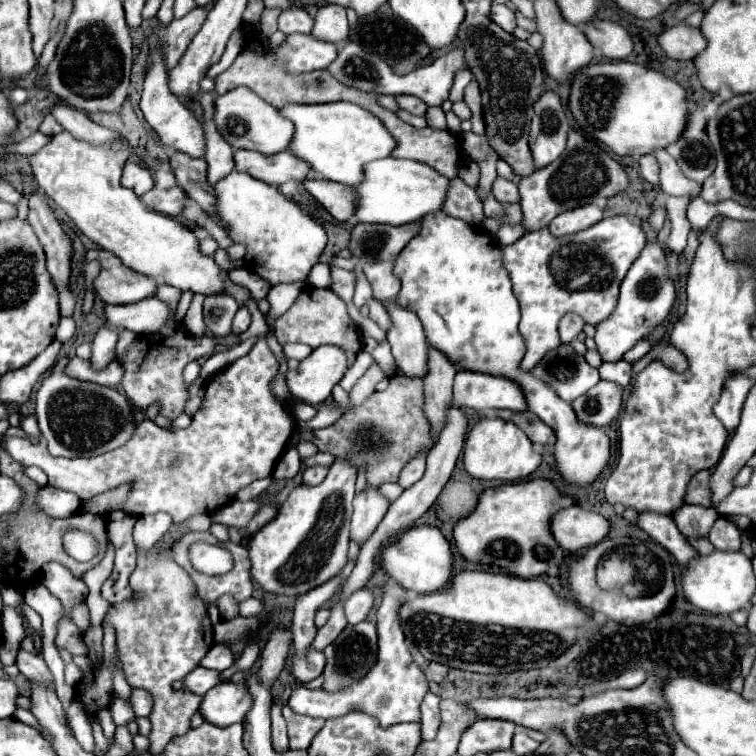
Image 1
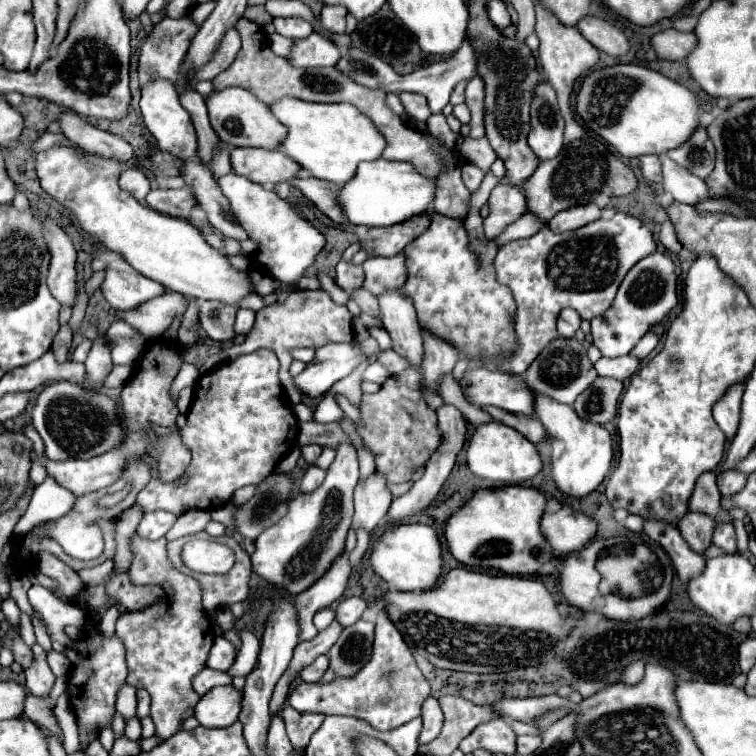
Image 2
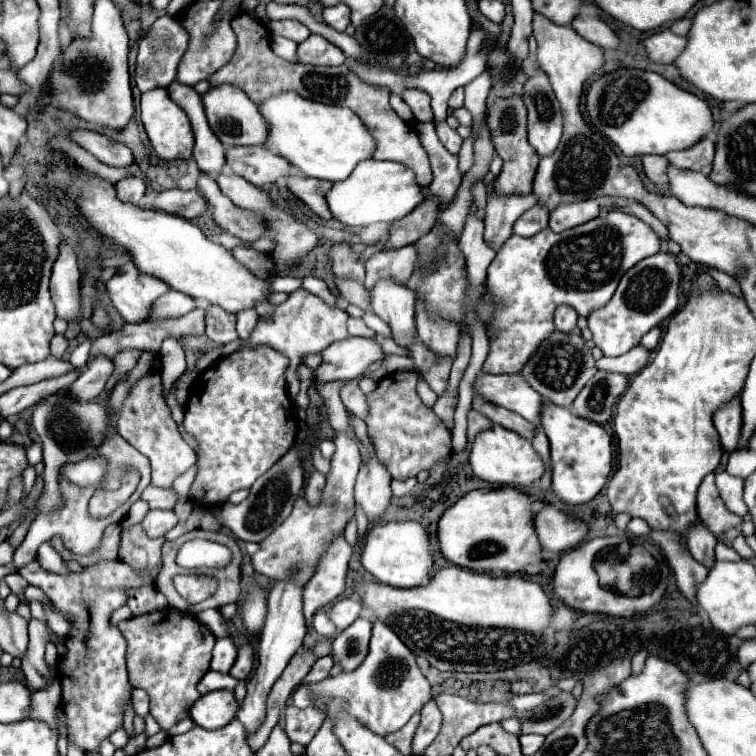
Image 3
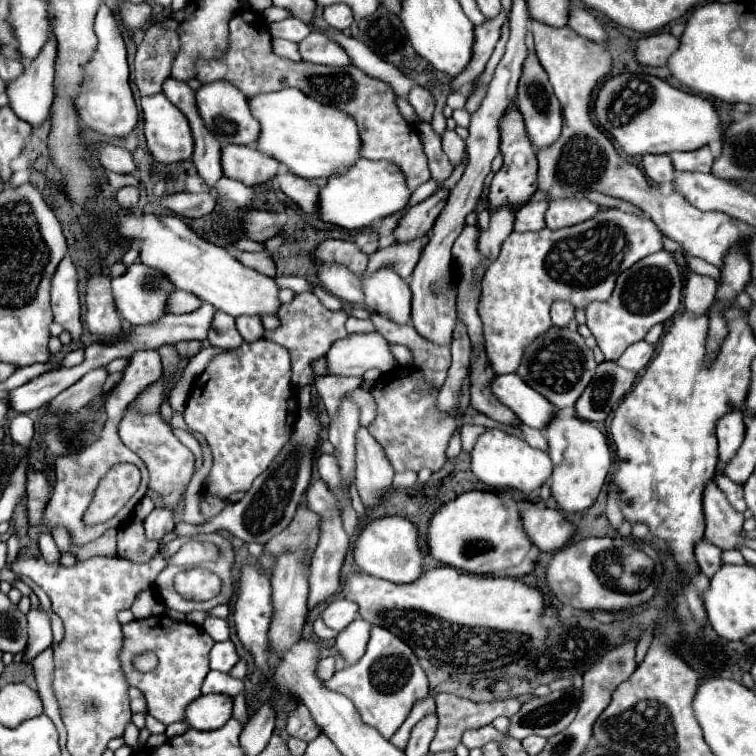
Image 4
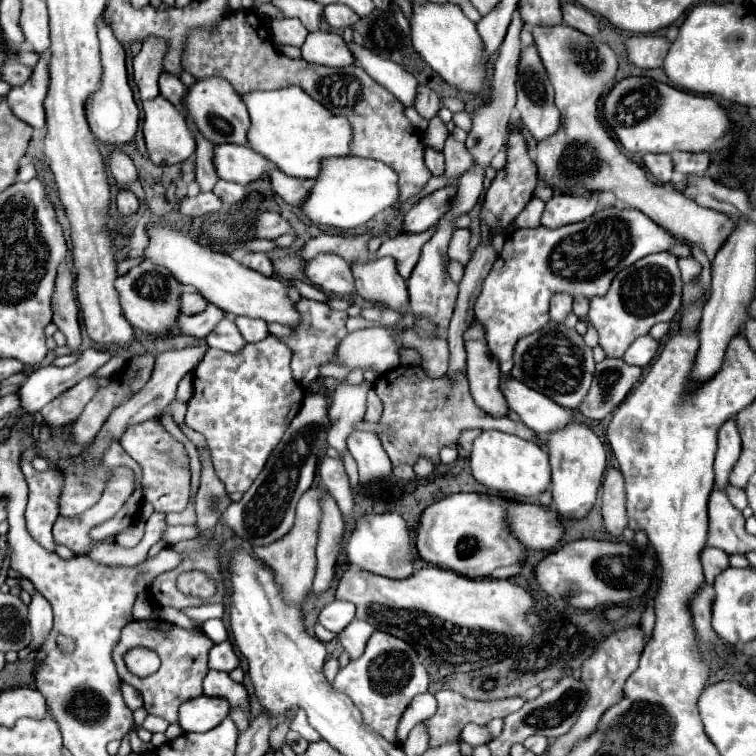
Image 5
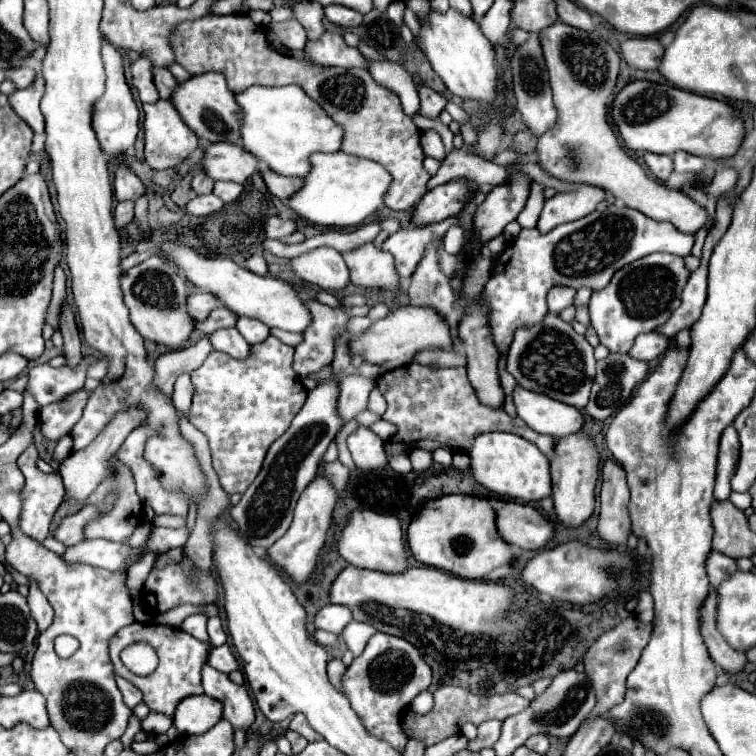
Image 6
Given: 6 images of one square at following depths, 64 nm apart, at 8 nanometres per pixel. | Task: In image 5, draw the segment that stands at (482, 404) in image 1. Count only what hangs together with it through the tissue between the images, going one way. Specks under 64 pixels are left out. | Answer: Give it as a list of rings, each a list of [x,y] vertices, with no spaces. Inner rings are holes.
[[[516,378],[502,382],[502,392],[508,406],[520,416],[520,420],[540,436],[562,430],[574,422],[572,410],[562,408],[540,392],[534,392],[532,388],[520,384]]]

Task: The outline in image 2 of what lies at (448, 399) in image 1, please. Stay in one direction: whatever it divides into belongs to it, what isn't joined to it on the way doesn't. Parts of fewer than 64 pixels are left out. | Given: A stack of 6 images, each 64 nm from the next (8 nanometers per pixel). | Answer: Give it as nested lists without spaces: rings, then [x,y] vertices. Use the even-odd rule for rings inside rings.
[[[422,330],[424,336],[424,362],[422,362],[422,376],[430,390],[436,392],[436,380],[444,374],[450,374],[458,358],[462,356],[460,350],[454,348],[454,344],[434,336],[432,332]]]

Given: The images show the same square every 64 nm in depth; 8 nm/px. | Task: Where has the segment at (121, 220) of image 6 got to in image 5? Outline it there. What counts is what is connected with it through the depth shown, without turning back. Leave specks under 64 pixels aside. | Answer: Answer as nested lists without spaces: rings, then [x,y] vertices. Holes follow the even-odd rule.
[[[120,192],[118,194],[118,214],[120,216],[132,216],[138,210],[138,200],[132,192]]]

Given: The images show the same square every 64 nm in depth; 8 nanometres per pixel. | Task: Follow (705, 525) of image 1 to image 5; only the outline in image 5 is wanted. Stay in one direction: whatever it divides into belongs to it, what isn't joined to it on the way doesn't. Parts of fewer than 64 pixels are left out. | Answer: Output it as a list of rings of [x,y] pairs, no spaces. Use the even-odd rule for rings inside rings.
[[[706,546],[704,552],[702,552],[702,566],[704,566],[706,582],[708,582],[708,584],[714,584],[716,576],[718,576],[722,570],[730,568],[730,560],[728,560],[728,554],[726,554],[726,552]]]

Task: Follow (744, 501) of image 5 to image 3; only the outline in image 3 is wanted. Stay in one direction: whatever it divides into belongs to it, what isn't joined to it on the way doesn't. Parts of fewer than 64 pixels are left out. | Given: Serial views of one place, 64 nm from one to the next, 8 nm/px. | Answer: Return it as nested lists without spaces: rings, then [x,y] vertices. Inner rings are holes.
[[[718,472],[716,474],[716,486],[718,486],[720,496],[726,502],[726,506],[728,506],[730,512],[740,514],[740,516],[744,516],[748,512],[748,510],[744,510],[746,506],[744,506],[744,500],[742,500],[744,480],[734,478],[734,476],[728,476],[726,472]]]

